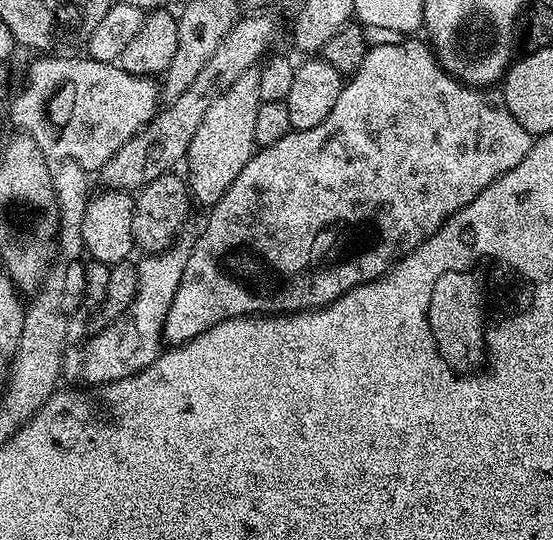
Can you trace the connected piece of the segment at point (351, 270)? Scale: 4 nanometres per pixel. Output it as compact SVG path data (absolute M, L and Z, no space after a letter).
M419 37L404 38L397 45L370 48L355 74L344 82L341 97L337 97L337 105L333 105L333 113L329 113L321 125L313 125L313 129L304 131L291 131L281 137L277 145L258 148L245 169L237 173L233 185L229 185L225 194L210 208L208 215L211 216L199 240L196 238L192 242L189 261L185 261L185 273L181 273L181 285L177 285L177 293L173 293L173 305L169 305L169 313L165 317L163 339L168 344L188 343L213 325L242 315L286 315L293 311L309 311L313 307L327 307L359 283L380 279L404 255L437 233L440 225L457 213L457 209L469 205L469 201L478 197L494 179L521 165L525 153L529 153L533 137L521 129L521 125L517 125L517 117L509 113L502 90L467 86L439 63L430 42L415 38Z

